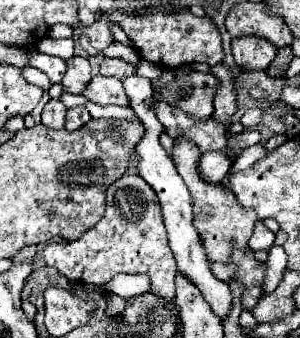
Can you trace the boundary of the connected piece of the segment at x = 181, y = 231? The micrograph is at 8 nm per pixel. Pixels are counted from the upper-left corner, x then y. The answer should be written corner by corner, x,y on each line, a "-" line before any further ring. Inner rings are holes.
132,76
132,78
122,78
124,82
124,90
128,94
131,101
131,108
139,119
146,126
146,136
142,138
142,144
138,146
138,174
154,188
154,192
158,194
160,206
162,206
162,214
164,214
164,224
166,224
166,232
168,232
168,246
178,262
178,272
182,272
202,294
204,302
210,306
210,310
220,318
228,318
230,314
230,306
232,306
232,292
228,288
226,282
220,282
212,270
210,270
210,262
206,256
206,250
202,246
202,238
194,226
194,212
192,212
192,198
190,192
182,180
182,176
178,174
172,158
166,154
166,150
160,146
160,134
164,130
160,120
156,118
152,106
152,84
146,78
140,76

